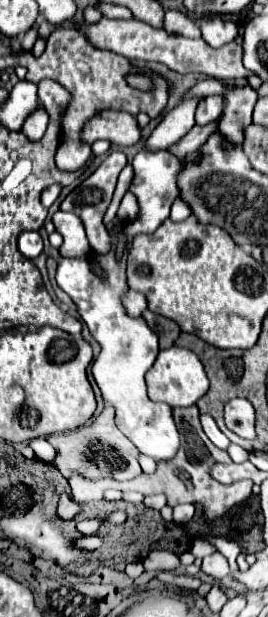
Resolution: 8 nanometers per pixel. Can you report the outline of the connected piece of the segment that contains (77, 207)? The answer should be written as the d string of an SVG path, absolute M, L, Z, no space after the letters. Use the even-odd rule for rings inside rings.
M113 150L113 152L95 168L95 172L93 172L89 178L85 178L77 188L73 188L73 190L67 194L67 198L65 198L63 204L61 204L61 210L73 212L73 214L77 214L77 216L81 218L81 222L83 222L83 226L85 226L85 232L87 232L87 238L89 238L89 244L91 244L91 248L93 248L95 252L105 252L105 250L109 250L109 234L107 234L107 230L105 230L105 226L103 226L103 214L105 214L105 210L107 210L107 206L109 206L109 202L111 202L111 196L113 196L113 190L115 190L115 184L117 184L117 176L119 176L119 172L125 168L125 164L127 164L125 154L123 154L121 150Z

